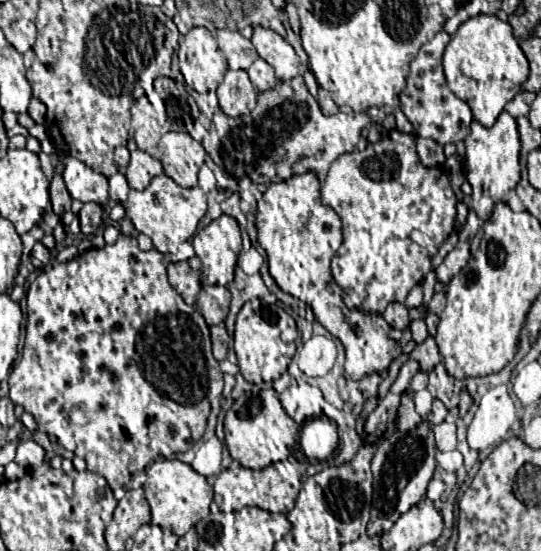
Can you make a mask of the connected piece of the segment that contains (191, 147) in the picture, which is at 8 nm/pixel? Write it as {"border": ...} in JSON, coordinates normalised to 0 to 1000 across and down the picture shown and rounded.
{"border":[[[307,240],[296,250],[296,272],[296,294],[307,319],[336,341],[355,341],[366,334],[366,309],[381,290],[381,276],[370,258],[344,240]]]}

